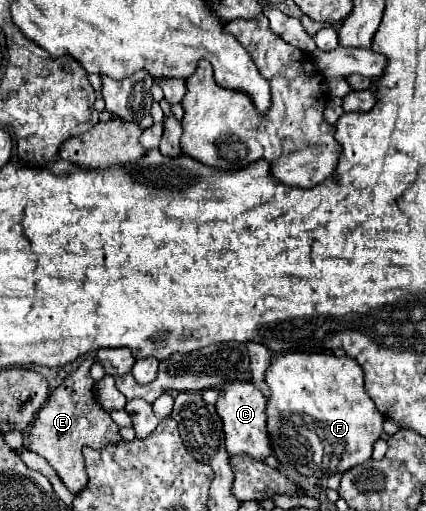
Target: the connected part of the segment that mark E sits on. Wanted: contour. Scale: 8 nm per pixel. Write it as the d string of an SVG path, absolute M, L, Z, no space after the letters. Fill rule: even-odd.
M86 359L60 387L52 391L48 403L38 411L36 419L32 421L26 439L26 447L50 463L50 467L58 473L70 493L80 493L88 481L82 447L88 445L92 449L102 449L110 443L122 441L120 427L112 421L110 413L106 413L94 397L94 381L88 373L94 361L96 359Z

